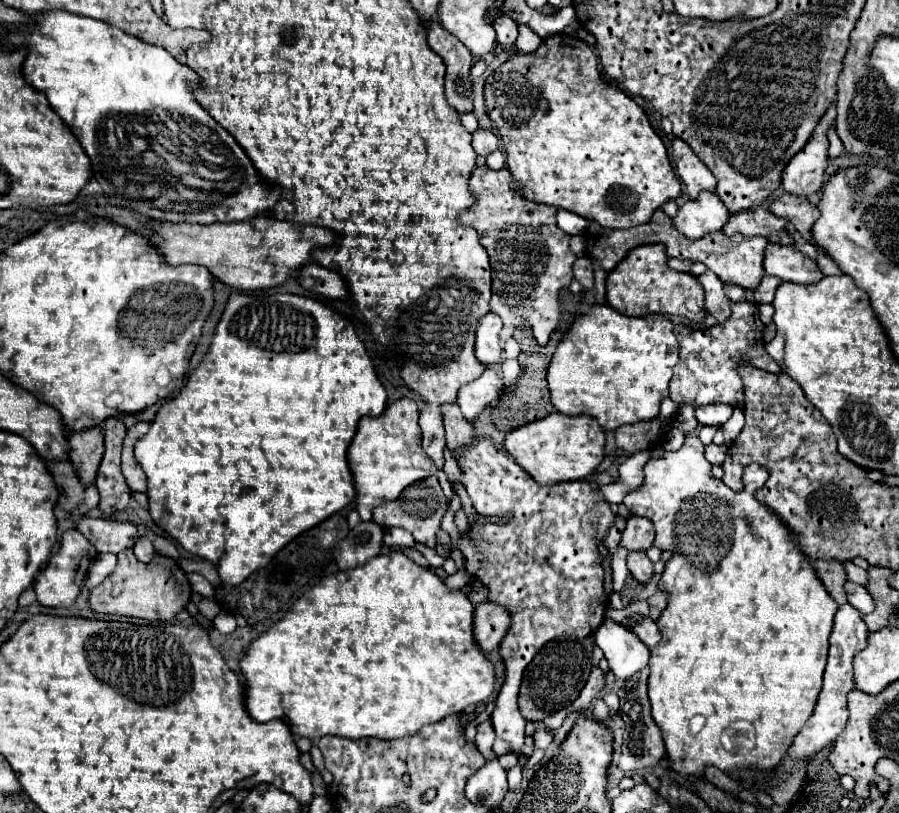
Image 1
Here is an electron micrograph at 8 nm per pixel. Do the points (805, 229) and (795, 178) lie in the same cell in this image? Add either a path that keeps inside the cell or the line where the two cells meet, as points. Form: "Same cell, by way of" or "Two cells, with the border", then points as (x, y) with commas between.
Two cells, with the border (781, 190), (787, 191), (789, 194), (795, 196), (804, 196), (806, 198), (812, 198), (814, 196), (817, 196)

